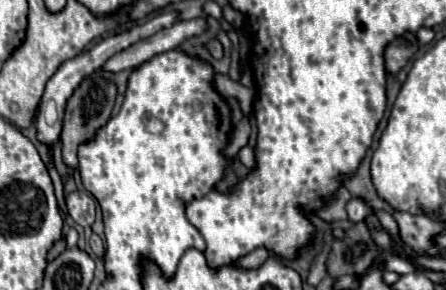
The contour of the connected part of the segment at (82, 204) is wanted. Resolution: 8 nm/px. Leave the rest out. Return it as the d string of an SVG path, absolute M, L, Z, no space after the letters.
M71 192L67 196L69 216L83 228L95 222L95 200L87 192Z

